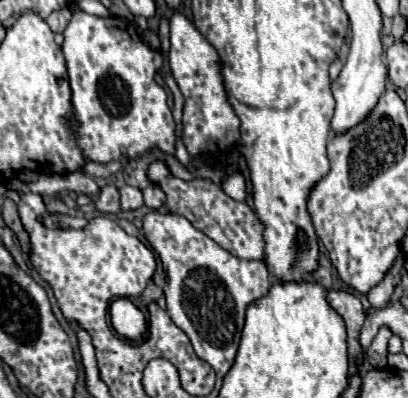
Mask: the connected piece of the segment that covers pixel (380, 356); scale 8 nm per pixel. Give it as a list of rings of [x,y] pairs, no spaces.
[[[382,328],[382,330],[376,334],[376,338],[372,340],[370,348],[366,350],[366,360],[368,360],[374,368],[386,368],[386,366],[388,366],[386,358],[388,358],[388,340],[390,340],[390,336],[392,336],[392,332],[390,332],[388,328]]]

